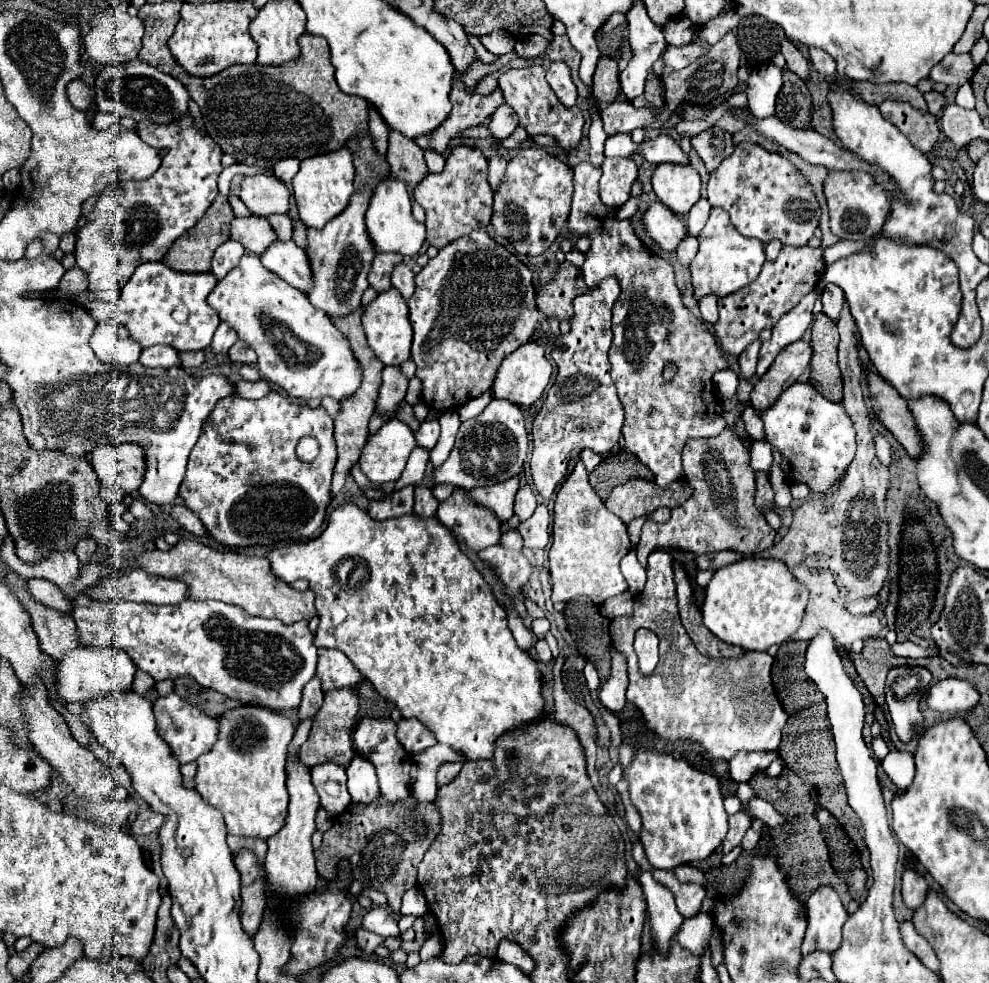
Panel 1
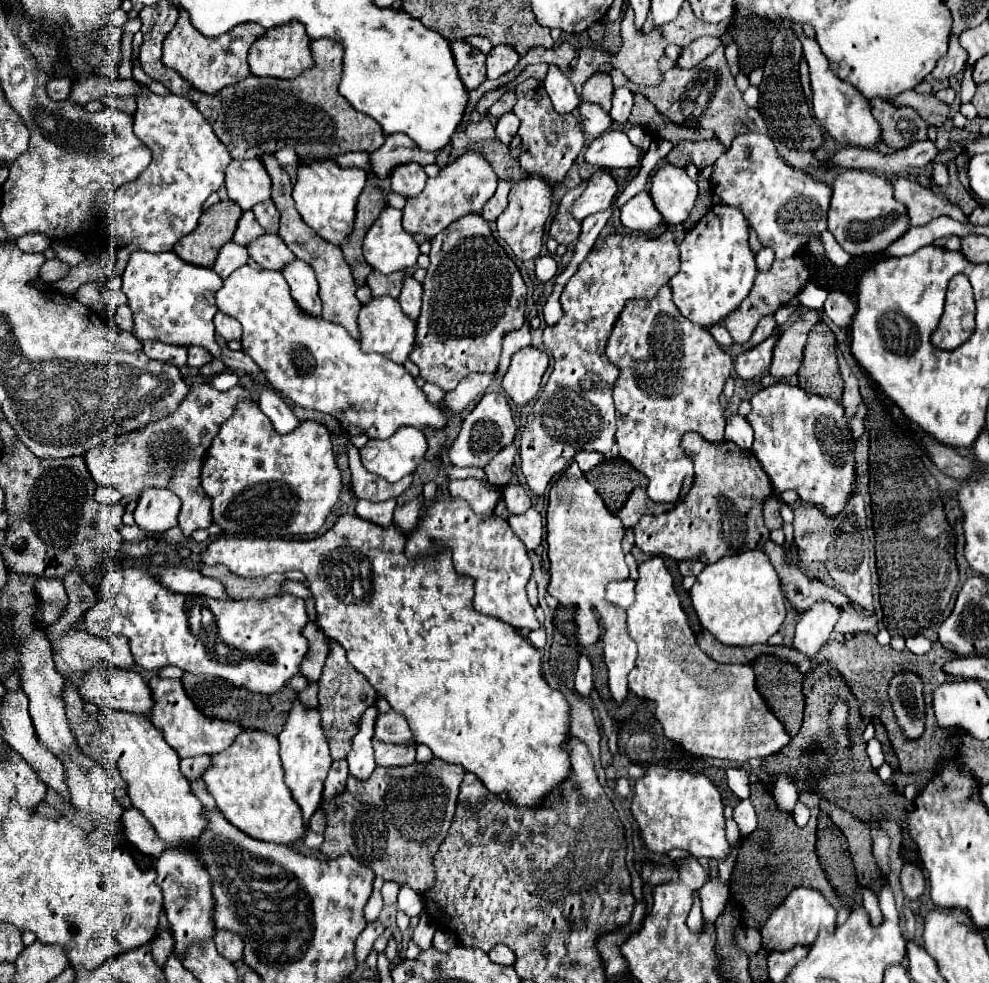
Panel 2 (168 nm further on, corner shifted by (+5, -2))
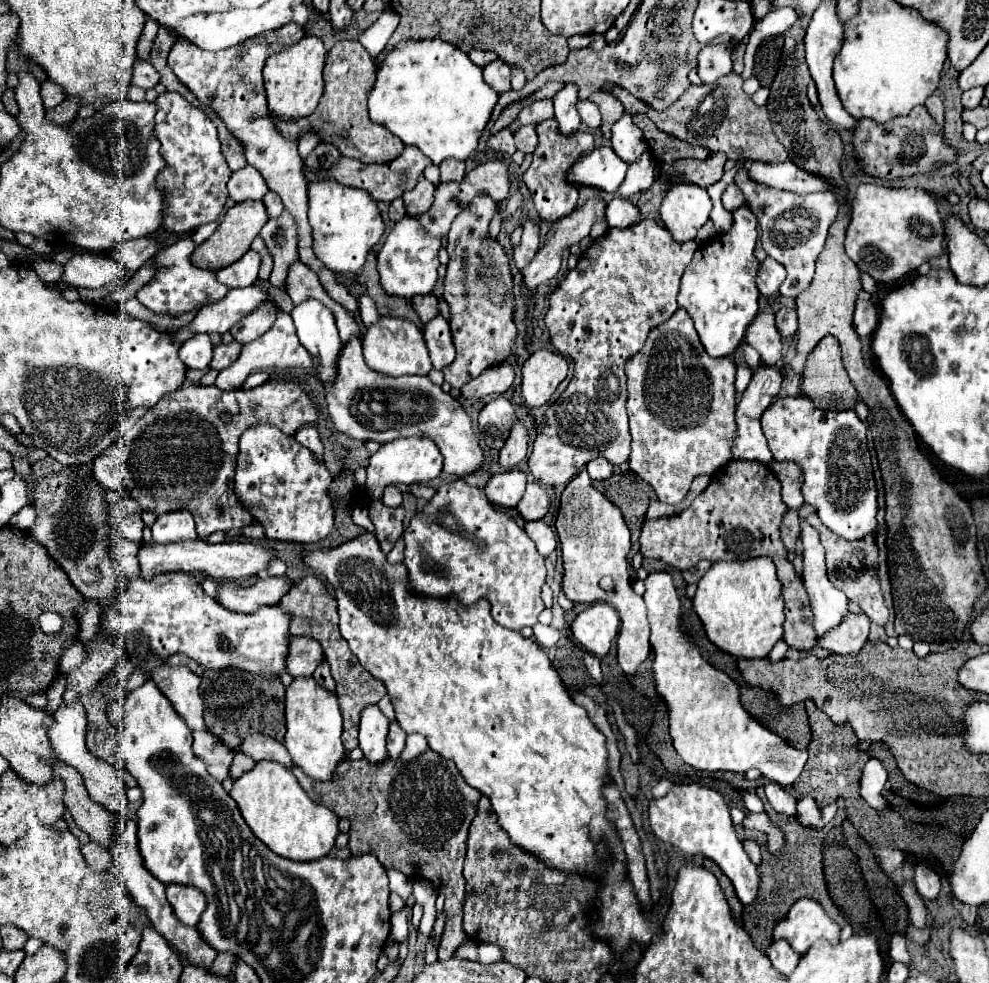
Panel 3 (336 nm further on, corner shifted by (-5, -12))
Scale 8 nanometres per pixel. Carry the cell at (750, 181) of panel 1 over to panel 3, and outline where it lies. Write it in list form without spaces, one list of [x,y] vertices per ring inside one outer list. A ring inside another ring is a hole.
[[[746,166],[738,168],[734,184],[742,190],[748,208],[758,218],[758,224],[762,230],[762,236],[760,236],[762,248],[766,250],[768,256],[772,256],[774,260],[784,264],[784,268],[788,272],[786,280],[780,286],[780,294],[796,298],[798,294],[802,294],[810,286],[810,280],[814,276],[814,262],[816,262],[818,254],[822,252],[822,246],[826,242],[826,236],[828,236],[832,222],[840,214],[842,202],[840,202],[838,194],[830,190],[830,192],[814,194],[814,198],[818,198],[818,200],[806,200],[796,192],[768,188],[766,184],[754,182],[748,176]],[[784,214],[788,214],[788,220],[780,220]]]

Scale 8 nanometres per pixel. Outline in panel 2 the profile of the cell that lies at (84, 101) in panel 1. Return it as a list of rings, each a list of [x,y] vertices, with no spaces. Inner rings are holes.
[[[50,78],[46,90],[52,100],[66,100],[70,94],[70,86],[72,86],[70,78]]]

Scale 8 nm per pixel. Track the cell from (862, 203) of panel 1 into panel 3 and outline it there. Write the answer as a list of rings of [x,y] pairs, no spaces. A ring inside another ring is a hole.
[[[860,184],[850,202],[850,224],[844,248],[854,264],[876,282],[892,282],[916,270],[922,262],[942,254],[942,218],[936,202],[920,188],[888,188],[880,184]]]

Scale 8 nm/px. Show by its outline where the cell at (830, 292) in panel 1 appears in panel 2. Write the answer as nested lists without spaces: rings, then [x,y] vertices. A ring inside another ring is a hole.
[[[832,292],[836,294],[836,310],[824,310],[824,314],[832,320],[832,324],[836,326],[848,326],[852,322],[852,316],[856,314],[856,306],[852,302],[852,298],[844,292]]]

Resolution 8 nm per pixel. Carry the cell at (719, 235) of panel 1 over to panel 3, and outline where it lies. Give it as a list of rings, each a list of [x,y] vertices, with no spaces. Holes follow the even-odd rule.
[[[742,206],[732,214],[732,218],[732,228],[728,232],[716,234],[698,246],[690,266],[682,276],[678,294],[678,304],[694,320],[700,342],[714,358],[730,356],[742,342],[748,324],[758,312],[760,298],[756,286],[760,262],[754,258],[754,244],[758,238],[756,216],[750,212],[750,208]]]

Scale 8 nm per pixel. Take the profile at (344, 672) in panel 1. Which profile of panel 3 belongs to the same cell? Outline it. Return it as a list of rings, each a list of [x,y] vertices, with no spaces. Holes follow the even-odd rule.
[[[292,636],[290,638],[290,660],[286,662],[286,670],[294,676],[312,676],[318,664],[324,660],[322,646],[314,638]]]

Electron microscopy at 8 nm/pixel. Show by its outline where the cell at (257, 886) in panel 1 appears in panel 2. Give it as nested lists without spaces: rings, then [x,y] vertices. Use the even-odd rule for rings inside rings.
[[[218,932],[214,936],[214,942],[216,942],[216,950],[220,950],[220,956],[228,958],[230,962],[238,962],[242,960],[242,950],[244,950],[244,942],[238,934],[232,934],[232,932]]]

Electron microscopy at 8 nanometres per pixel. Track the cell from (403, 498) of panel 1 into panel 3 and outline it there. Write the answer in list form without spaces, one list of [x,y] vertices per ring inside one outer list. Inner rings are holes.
[[[374,500],[370,504],[370,520],[374,524],[374,534],[380,542],[380,548],[388,554],[392,550],[392,546],[396,544],[396,540],[402,536],[404,532],[404,508],[388,508],[384,506],[380,500]]]

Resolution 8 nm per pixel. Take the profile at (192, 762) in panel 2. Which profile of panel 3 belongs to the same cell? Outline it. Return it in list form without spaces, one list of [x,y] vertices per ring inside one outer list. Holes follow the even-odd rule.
[[[194,732],[192,750],[194,750],[194,756],[206,764],[208,774],[214,776],[218,782],[224,782],[230,776],[234,750],[224,746],[214,734]]]

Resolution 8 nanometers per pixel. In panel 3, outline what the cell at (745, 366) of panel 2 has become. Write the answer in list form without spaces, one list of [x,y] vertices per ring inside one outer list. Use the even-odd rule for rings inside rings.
[[[762,364],[758,366],[754,372],[752,372],[752,380],[748,384],[748,388],[744,390],[740,402],[738,402],[738,408],[736,408],[736,426],[738,426],[738,436],[734,440],[734,448],[732,448],[732,458],[740,458],[740,460],[758,460],[758,462],[764,462],[764,464],[770,464],[772,460],[772,454],[770,454],[770,448],[766,444],[766,436],[762,434],[762,428],[760,428],[760,418],[764,414],[764,410],[774,402],[778,390],[780,390],[780,384],[782,384],[782,376],[778,372],[776,366],[770,366],[770,364]]]

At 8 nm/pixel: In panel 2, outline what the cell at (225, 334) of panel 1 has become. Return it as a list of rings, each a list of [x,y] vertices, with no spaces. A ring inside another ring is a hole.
[[[218,312],[214,316],[214,324],[216,324],[216,332],[228,342],[228,340],[240,340],[242,336],[242,326],[240,322],[236,322],[232,316],[226,316],[224,312]]]

